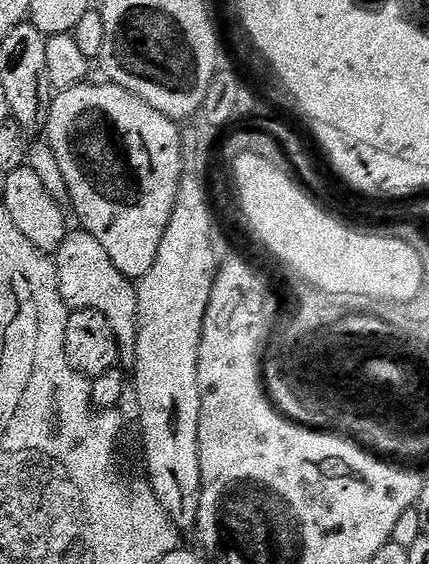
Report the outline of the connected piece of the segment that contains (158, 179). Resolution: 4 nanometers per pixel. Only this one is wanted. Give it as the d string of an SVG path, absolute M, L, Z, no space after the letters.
M85 80L79 86L59 91L53 97L52 107L48 113L46 141L51 146L54 156L58 156L62 176L66 176L66 188L70 188L70 208L71 211L73 209L76 212L76 218L80 221L77 223L86 233L94 236L94 240L98 240L98 244L102 244L102 248L106 248L106 253L110 255L110 260L114 260L114 268L118 268L118 272L122 272L126 277L133 280L139 280L146 276L146 272L150 272L150 268L154 264L154 256L158 256L158 244L166 232L168 221L176 207L176 197L180 195L180 179L184 176L182 130L171 118L167 118L165 114L158 112L158 108L150 108L150 104L146 104L146 100L134 96L126 88L107 80L92 81Z

